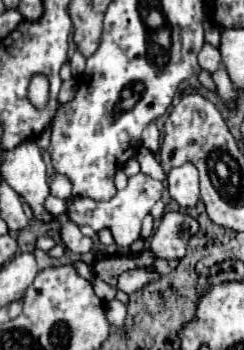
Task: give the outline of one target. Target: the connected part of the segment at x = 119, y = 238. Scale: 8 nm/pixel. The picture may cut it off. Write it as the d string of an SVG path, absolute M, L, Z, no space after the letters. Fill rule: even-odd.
M136 174L132 178L128 178L128 186L124 190L118 190L114 198L110 200L90 200L88 196L70 196L66 200L66 214L72 222L76 222L78 226L88 224L90 228L94 228L96 232L102 228L108 228L114 236L114 242L122 248L132 246L138 238L140 238L140 226L144 216L152 210L152 206L156 204L156 200L162 198L162 182L146 176L146 174Z

